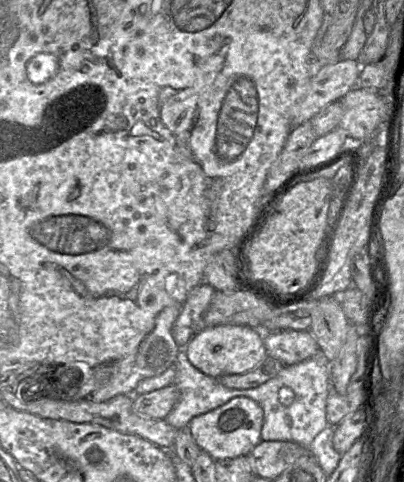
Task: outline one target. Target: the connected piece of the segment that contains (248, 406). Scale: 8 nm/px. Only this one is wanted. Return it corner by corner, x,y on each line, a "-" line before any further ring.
235,397
212,411
194,417
189,422
188,428
200,449
206,451
215,461
218,461
248,455
261,442
262,425
263,409
261,406
250,398

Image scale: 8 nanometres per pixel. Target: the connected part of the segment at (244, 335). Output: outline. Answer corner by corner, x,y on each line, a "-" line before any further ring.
234,324
205,328
197,333
183,349
191,364
212,378
244,374
256,368
268,356
262,330

